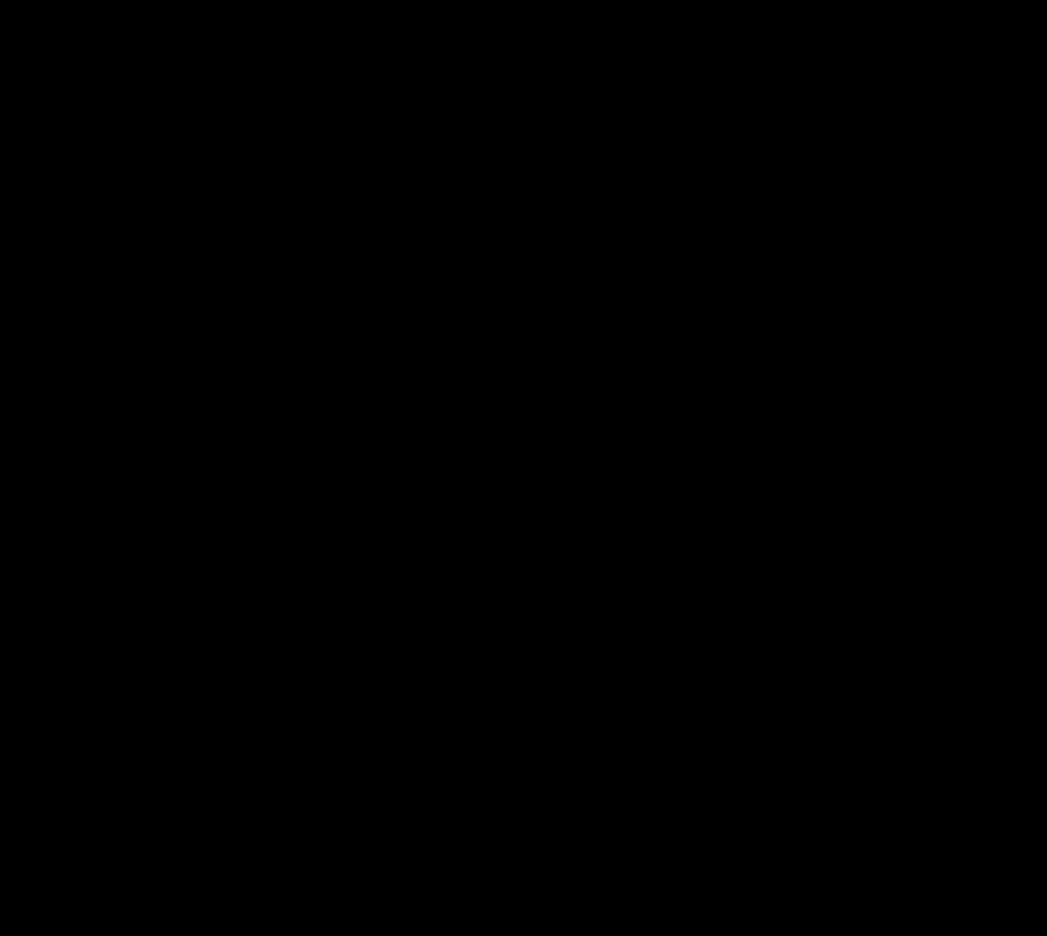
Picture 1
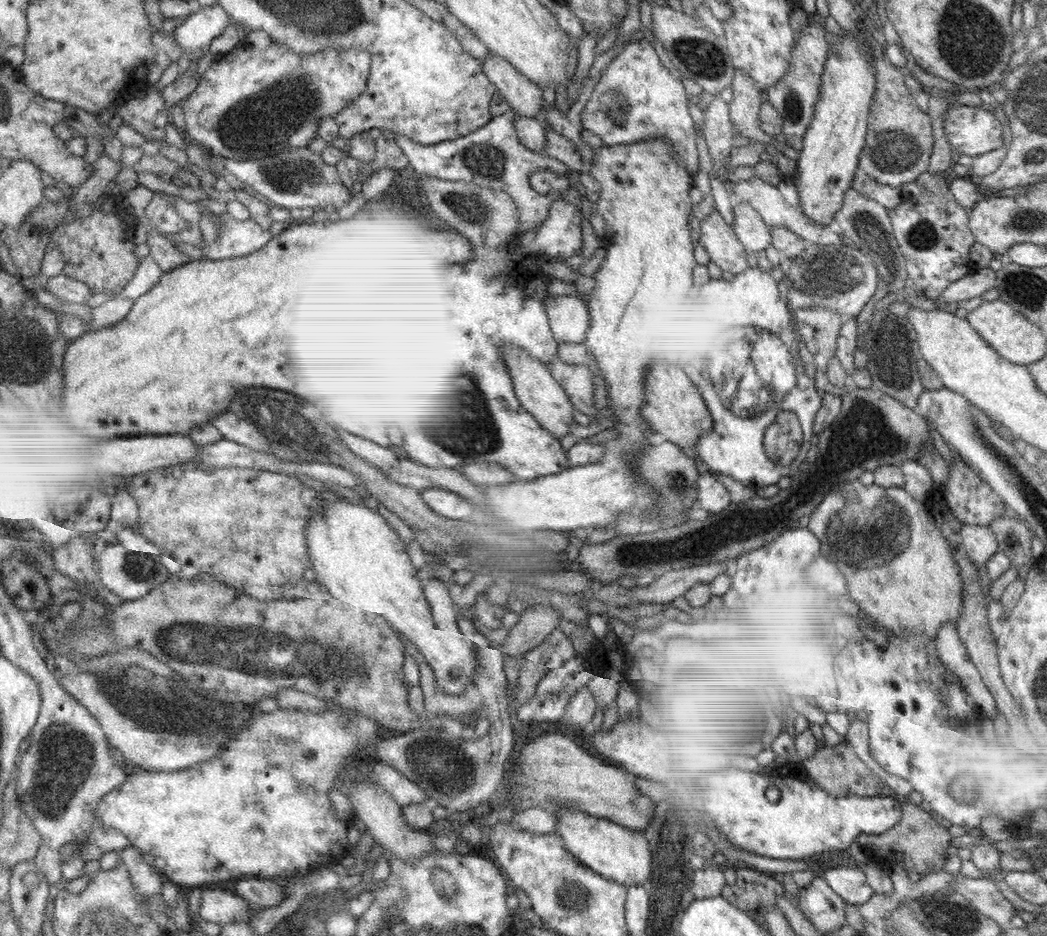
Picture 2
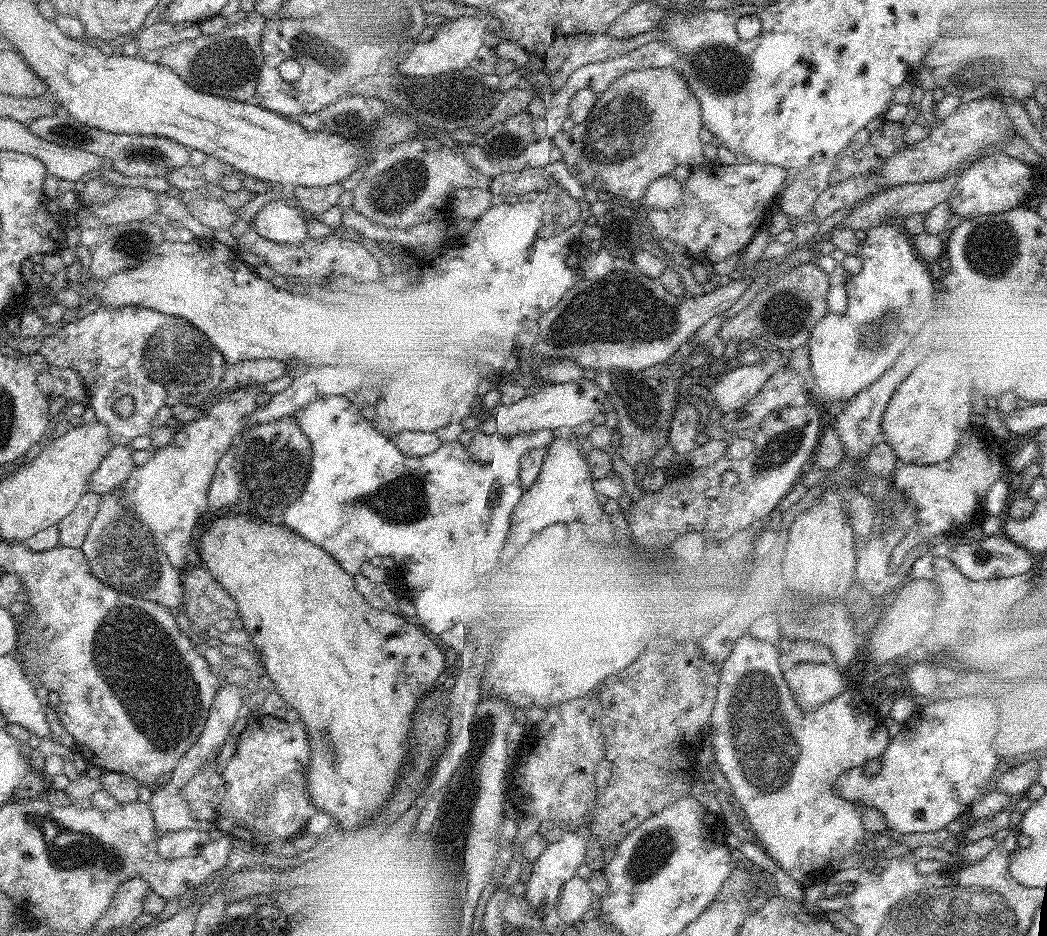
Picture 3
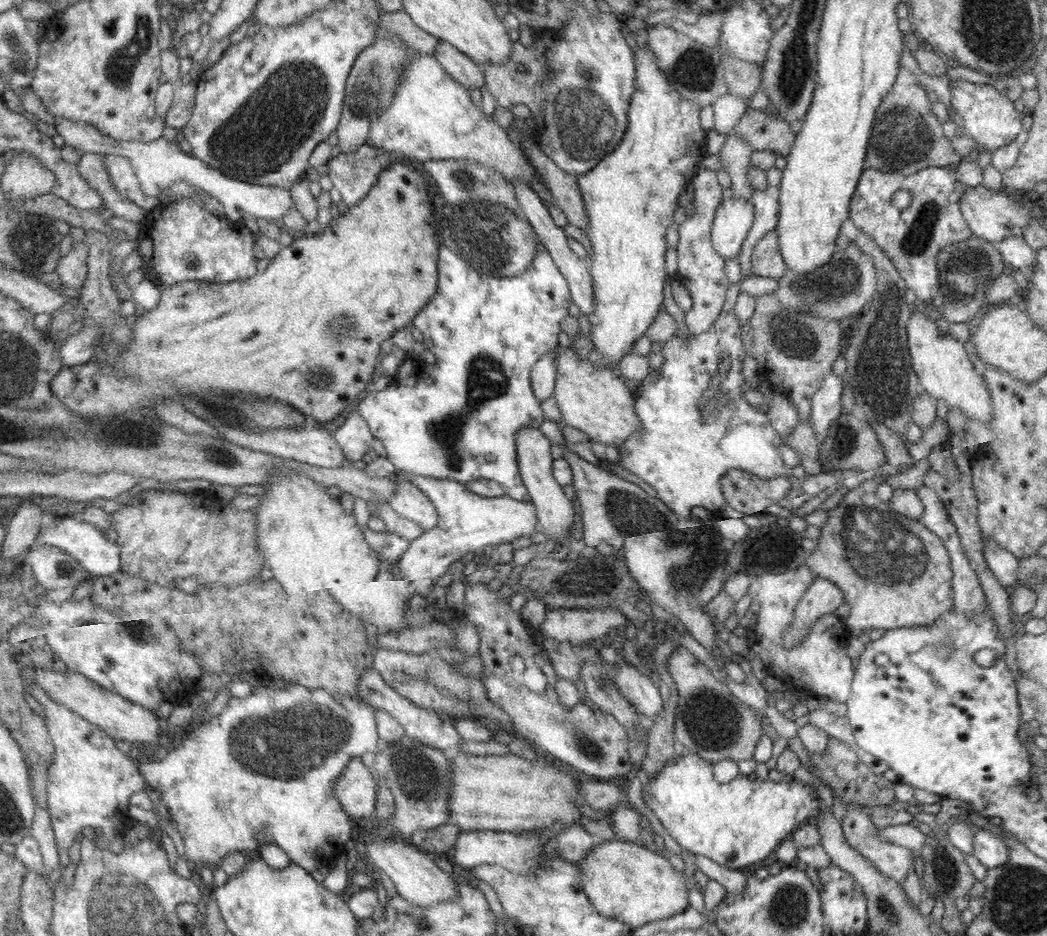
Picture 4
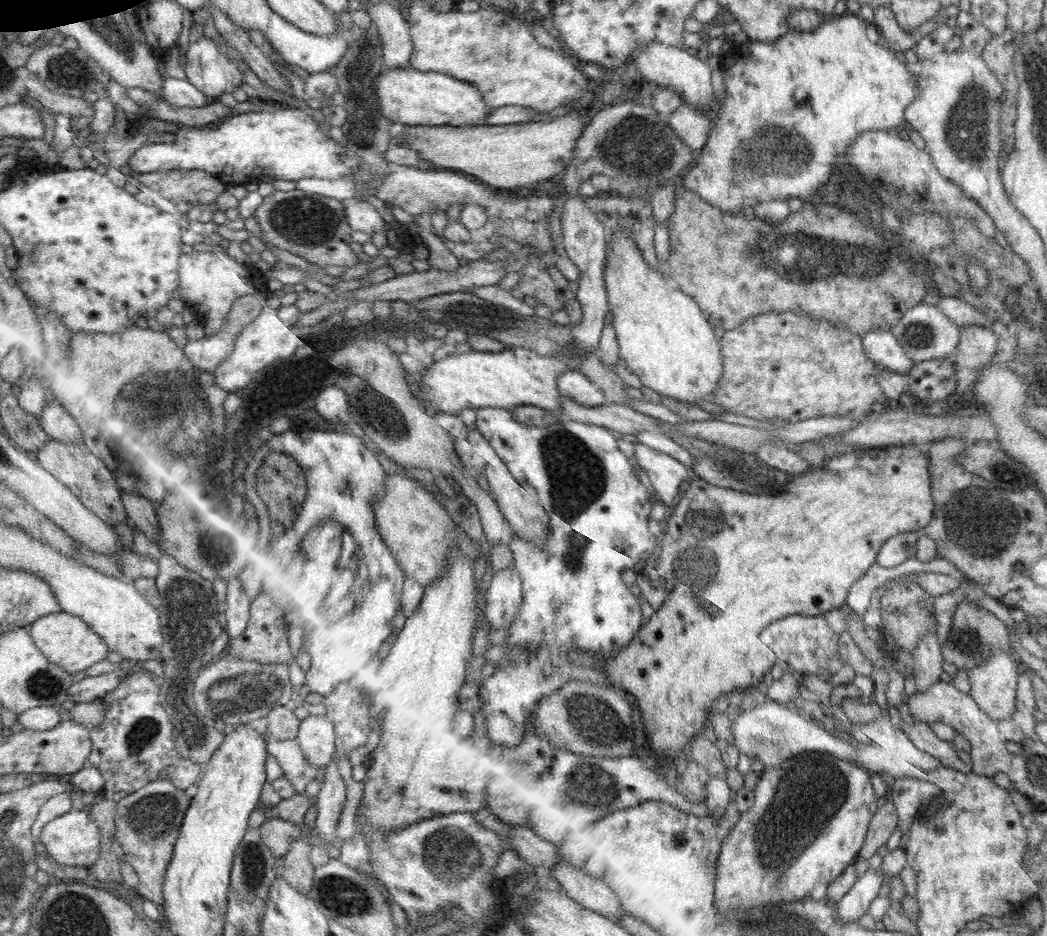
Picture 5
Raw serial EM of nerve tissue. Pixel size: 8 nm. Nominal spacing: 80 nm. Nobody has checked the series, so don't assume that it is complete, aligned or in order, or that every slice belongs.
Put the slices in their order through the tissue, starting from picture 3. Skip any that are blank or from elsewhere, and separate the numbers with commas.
3, 4, 5, 2

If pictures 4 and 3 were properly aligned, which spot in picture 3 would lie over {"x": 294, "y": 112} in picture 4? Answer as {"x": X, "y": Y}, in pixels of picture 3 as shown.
{"x": 144, "y": 654}

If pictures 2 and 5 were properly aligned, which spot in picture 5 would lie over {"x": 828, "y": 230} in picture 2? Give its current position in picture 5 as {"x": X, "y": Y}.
{"x": 236, "y": 732}

